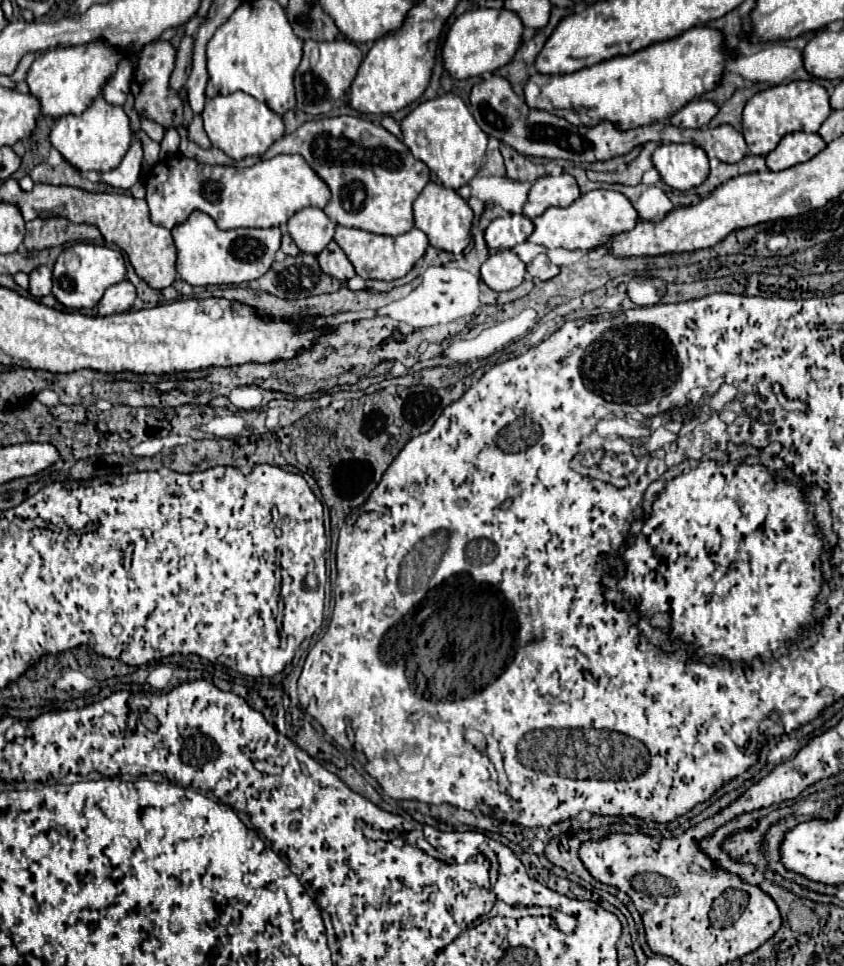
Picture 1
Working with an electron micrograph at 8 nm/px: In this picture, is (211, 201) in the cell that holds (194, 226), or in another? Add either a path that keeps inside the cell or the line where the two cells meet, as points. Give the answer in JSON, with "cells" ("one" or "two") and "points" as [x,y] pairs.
{"cells":"two","points":[[172,230],[177,225],[187,221],[193,211],[207,213],[209,217],[213,218],[217,227],[223,231],[240,228],[259,229]]}

